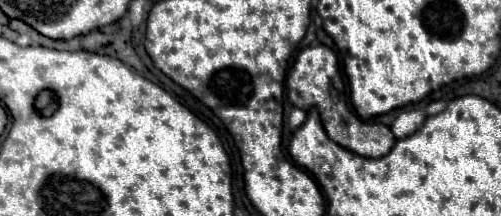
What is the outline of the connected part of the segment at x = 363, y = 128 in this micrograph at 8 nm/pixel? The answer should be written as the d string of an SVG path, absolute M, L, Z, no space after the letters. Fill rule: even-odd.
M327 46L305 48L297 56L297 60L295 60L295 64L287 76L287 98L289 98L289 102L301 110L309 110L311 106L317 106L321 122L323 122L329 138L333 142L337 142L339 146L343 146L343 148L359 154L359 156L367 156L367 158L385 156L395 144L393 132L383 124L373 124L373 122L367 124L367 122L359 120L349 110L349 106L345 106L345 102L339 100L339 92L335 88L345 88L337 54Z

